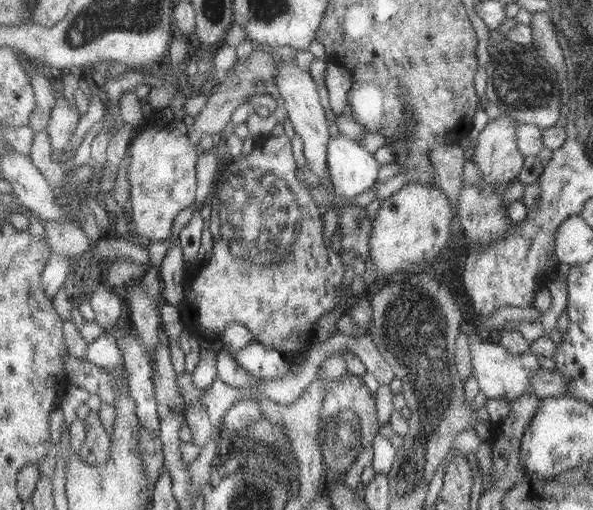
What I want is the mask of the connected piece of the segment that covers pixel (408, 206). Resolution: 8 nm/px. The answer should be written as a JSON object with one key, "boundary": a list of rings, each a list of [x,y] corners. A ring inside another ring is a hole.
{"boundary":[[[405,183],[397,192],[382,200],[374,217],[374,233],[370,239],[370,258],[376,262],[379,271],[375,287],[400,276],[400,269],[405,269],[409,263],[425,261],[431,267],[435,266],[435,257],[452,240],[456,215],[450,196],[438,183]]]}

